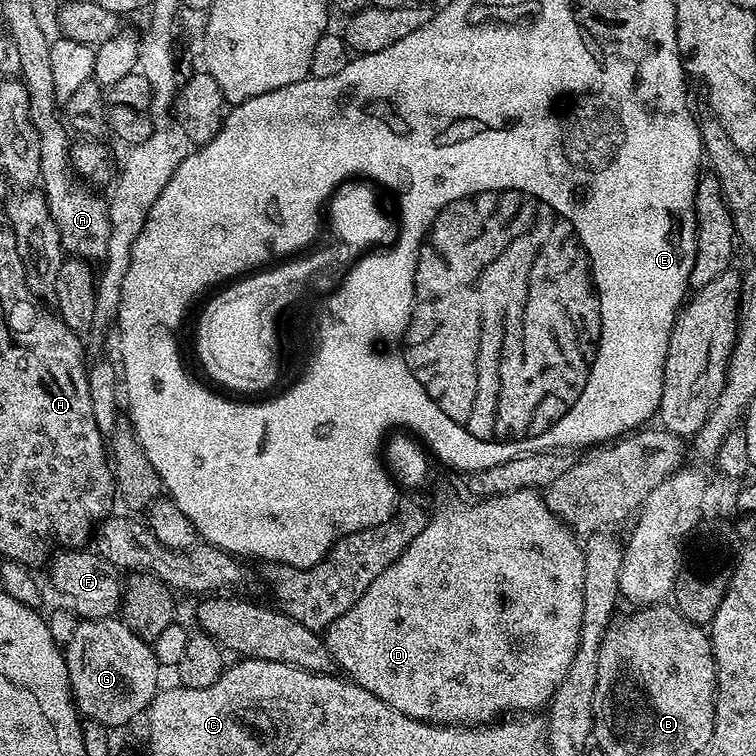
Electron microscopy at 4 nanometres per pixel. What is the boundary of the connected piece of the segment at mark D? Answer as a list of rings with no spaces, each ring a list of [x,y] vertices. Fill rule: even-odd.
[[[521,490],[505,496],[480,498],[475,502],[468,502],[465,508],[433,515],[422,534],[418,534],[418,538],[414,538],[414,542],[410,542],[410,546],[406,546],[402,555],[393,564],[386,566],[386,570],[382,570],[382,574],[378,574],[374,582],[370,582],[366,594],[362,594],[362,598],[358,598],[358,602],[354,602],[354,606],[350,606],[346,614],[342,614],[342,618],[335,620],[326,629],[332,659],[347,679],[370,690],[370,694],[382,698],[386,706],[430,724],[483,726],[505,714],[539,713],[543,704],[543,708],[551,705],[553,696],[578,651],[579,631],[582,630],[585,549],[581,541],[576,540],[579,540],[577,533],[548,509],[547,499],[536,490]]]

